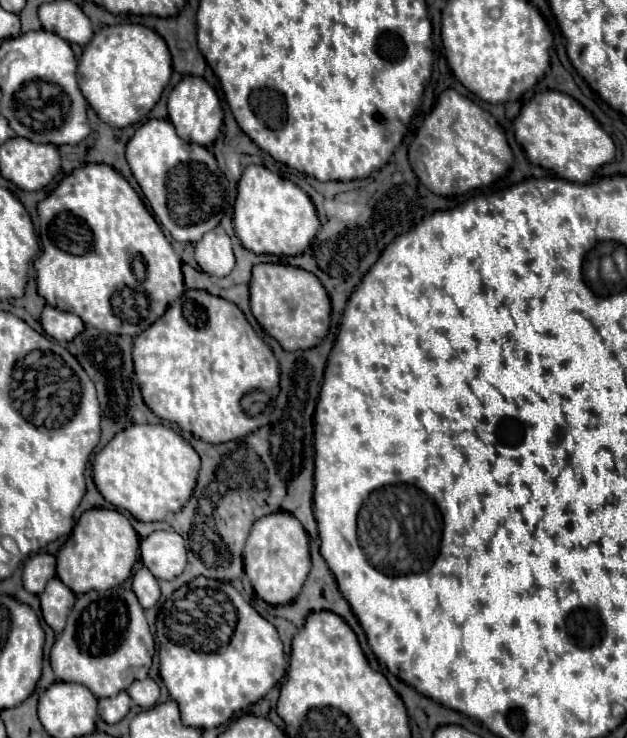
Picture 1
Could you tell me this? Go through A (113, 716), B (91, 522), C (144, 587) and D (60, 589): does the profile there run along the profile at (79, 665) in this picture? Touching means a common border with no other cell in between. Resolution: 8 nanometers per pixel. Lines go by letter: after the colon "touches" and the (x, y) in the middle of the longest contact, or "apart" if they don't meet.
A: touches (112, 696)
B: touches (101, 590)
C: touches (137, 598)
D: touches (67, 615)

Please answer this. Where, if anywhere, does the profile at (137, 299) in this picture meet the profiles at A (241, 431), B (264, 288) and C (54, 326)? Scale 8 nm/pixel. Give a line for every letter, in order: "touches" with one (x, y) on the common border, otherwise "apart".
A: touches (161, 316)
B: apart
C: touches (67, 311)

